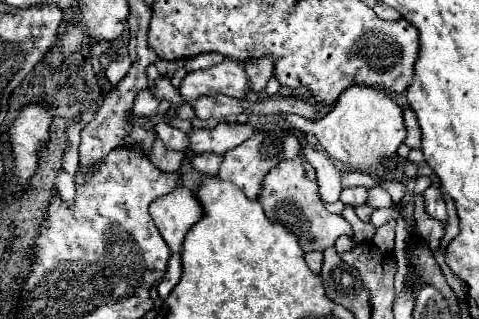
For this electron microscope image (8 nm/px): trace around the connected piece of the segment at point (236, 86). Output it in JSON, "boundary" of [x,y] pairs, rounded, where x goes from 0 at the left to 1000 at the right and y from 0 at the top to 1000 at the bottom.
{"boundary":[[[468,182],[468,194],[430,219],[397,226],[376,263],[384,313],[409,313],[413,301],[468,295],[505,307],[522,270],[514,263],[514,226],[501,194]]]}

